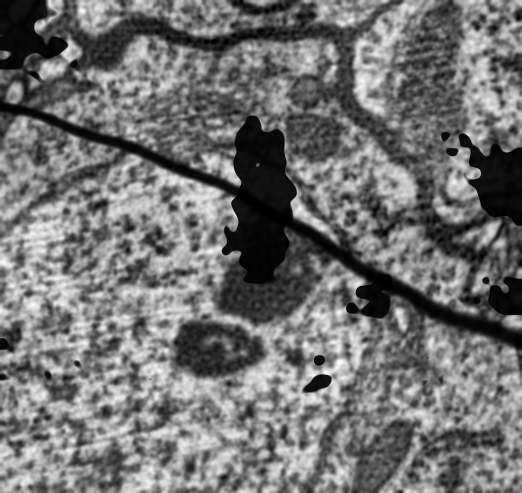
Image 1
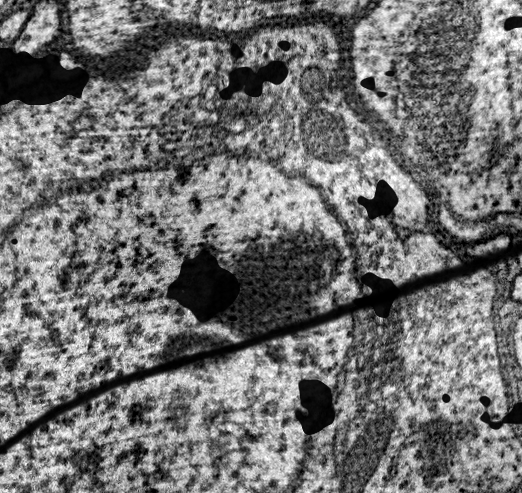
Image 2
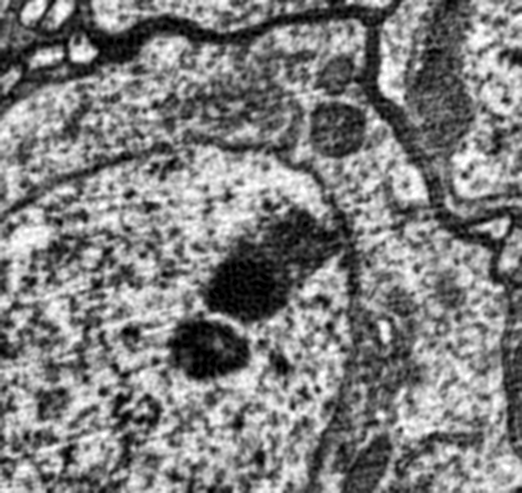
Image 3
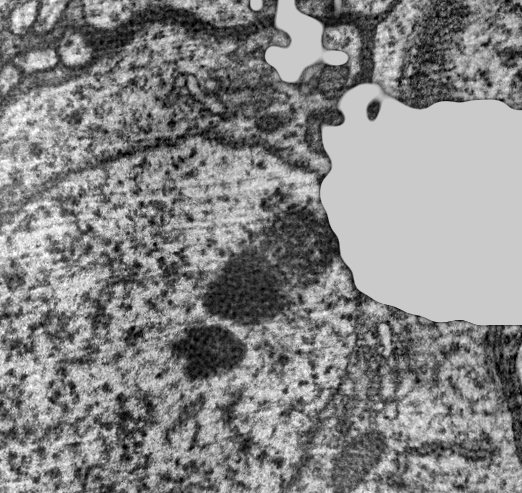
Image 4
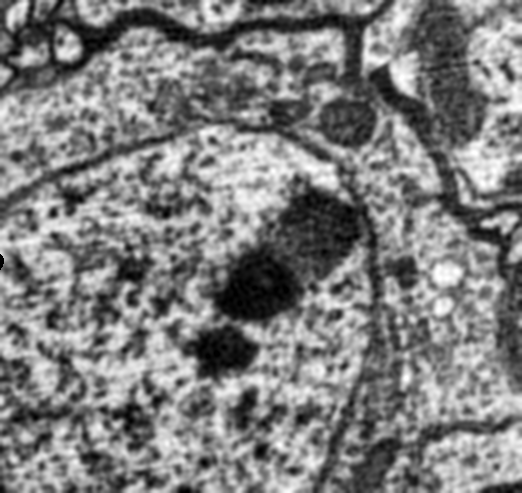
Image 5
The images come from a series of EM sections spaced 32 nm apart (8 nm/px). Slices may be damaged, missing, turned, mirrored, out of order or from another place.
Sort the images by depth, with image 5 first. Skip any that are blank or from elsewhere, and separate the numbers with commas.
5, 4, 3, 1, 2

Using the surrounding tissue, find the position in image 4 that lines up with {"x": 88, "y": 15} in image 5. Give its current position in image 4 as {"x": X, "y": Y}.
{"x": 98, "y": 13}

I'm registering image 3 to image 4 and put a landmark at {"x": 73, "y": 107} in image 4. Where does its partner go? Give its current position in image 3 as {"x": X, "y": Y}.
{"x": 72, "y": 106}

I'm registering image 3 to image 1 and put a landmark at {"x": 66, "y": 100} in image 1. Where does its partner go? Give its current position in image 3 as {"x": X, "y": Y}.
{"x": 62, "y": 86}

